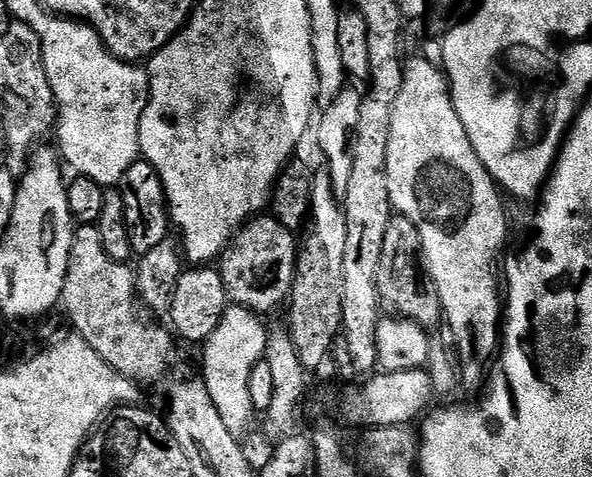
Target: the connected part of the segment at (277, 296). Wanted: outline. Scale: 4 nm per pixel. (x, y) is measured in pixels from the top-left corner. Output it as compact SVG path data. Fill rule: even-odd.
M256 216L231 239L217 262L228 299L234 305L267 316L270 310L286 303L291 296L295 265L299 259L296 235L273 216Z

